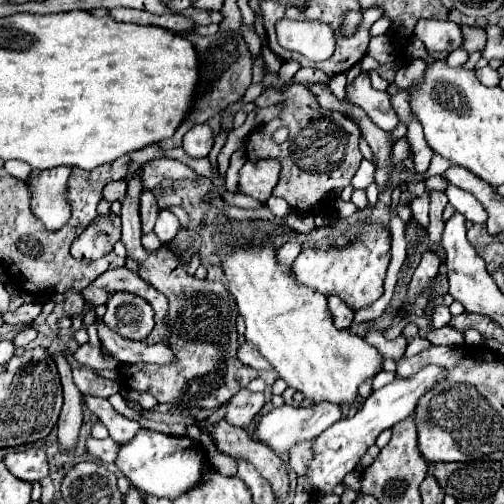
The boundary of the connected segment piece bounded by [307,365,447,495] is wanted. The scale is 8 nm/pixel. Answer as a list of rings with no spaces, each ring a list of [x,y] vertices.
[[[427,365],[419,373],[407,377],[407,379],[399,379],[397,377],[389,385],[385,385],[383,389],[371,393],[367,397],[367,401],[363,403],[361,411],[357,411],[353,417],[345,417],[345,419],[337,421],[335,425],[331,425],[329,429],[325,429],[313,441],[315,459],[311,461],[311,465],[307,469],[307,477],[309,477],[307,489],[309,489],[309,493],[315,493],[315,489],[321,495],[331,493],[331,489],[335,485],[339,485],[349,471],[355,469],[359,457],[367,451],[369,445],[375,443],[375,437],[381,431],[393,427],[395,423],[411,417],[415,413],[419,397],[423,397],[431,387],[437,387],[439,383],[443,383],[443,379],[447,379],[447,369],[435,367],[435,365]]]

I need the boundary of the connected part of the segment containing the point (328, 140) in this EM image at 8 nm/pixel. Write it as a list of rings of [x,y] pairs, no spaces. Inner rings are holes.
[[[291,85],[285,92],[277,89],[265,89],[264,92],[254,100],[258,107],[270,107],[280,102],[287,103],[285,111],[265,123],[255,127],[247,141],[247,159],[259,161],[259,159],[275,159],[281,163],[281,175],[279,183],[273,189],[275,197],[285,199],[293,211],[315,211],[323,207],[327,201],[333,199],[337,191],[347,187],[353,179],[353,175],[359,169],[359,163],[363,159],[359,151],[359,127],[347,119],[343,113],[327,111],[319,107],[317,99],[311,97],[311,91],[303,85]],[[281,127],[289,129],[289,139],[281,145],[273,141],[273,133]]]

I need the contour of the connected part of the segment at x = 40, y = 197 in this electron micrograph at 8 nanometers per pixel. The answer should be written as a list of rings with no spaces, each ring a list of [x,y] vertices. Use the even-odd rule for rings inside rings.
[[[69,167],[33,169],[25,181],[31,191],[31,211],[49,231],[57,231],[71,217],[71,203],[67,199],[69,175]]]

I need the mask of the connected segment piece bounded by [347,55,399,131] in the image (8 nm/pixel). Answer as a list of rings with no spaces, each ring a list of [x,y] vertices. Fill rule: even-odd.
[[[369,55],[359,63],[361,67],[361,73],[355,77],[355,83],[351,87],[347,87],[347,97],[351,103],[359,105],[369,117],[371,121],[385,129],[385,131],[393,131],[397,125],[399,125],[399,117],[389,101],[389,95],[385,91],[375,91],[371,87],[371,81],[369,81],[369,73],[365,69],[371,69],[371,67],[379,67]]]

